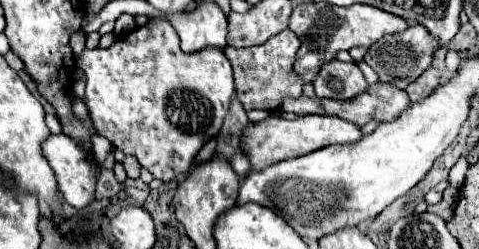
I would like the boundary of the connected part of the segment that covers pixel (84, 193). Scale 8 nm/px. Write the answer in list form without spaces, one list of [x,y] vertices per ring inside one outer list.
[[[52,134],[46,142],[42,142],[42,154],[46,154],[46,160],[50,162],[54,170],[58,190],[64,196],[64,200],[78,210],[86,208],[94,198],[96,176],[98,176],[98,166],[94,164],[94,160],[90,160],[88,152],[80,144],[76,144],[72,138],[68,138],[66,134]]]

